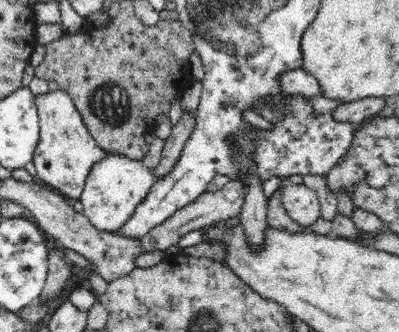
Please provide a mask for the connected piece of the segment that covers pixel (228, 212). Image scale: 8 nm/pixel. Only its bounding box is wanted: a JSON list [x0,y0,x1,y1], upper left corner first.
[138,179,244,253]

